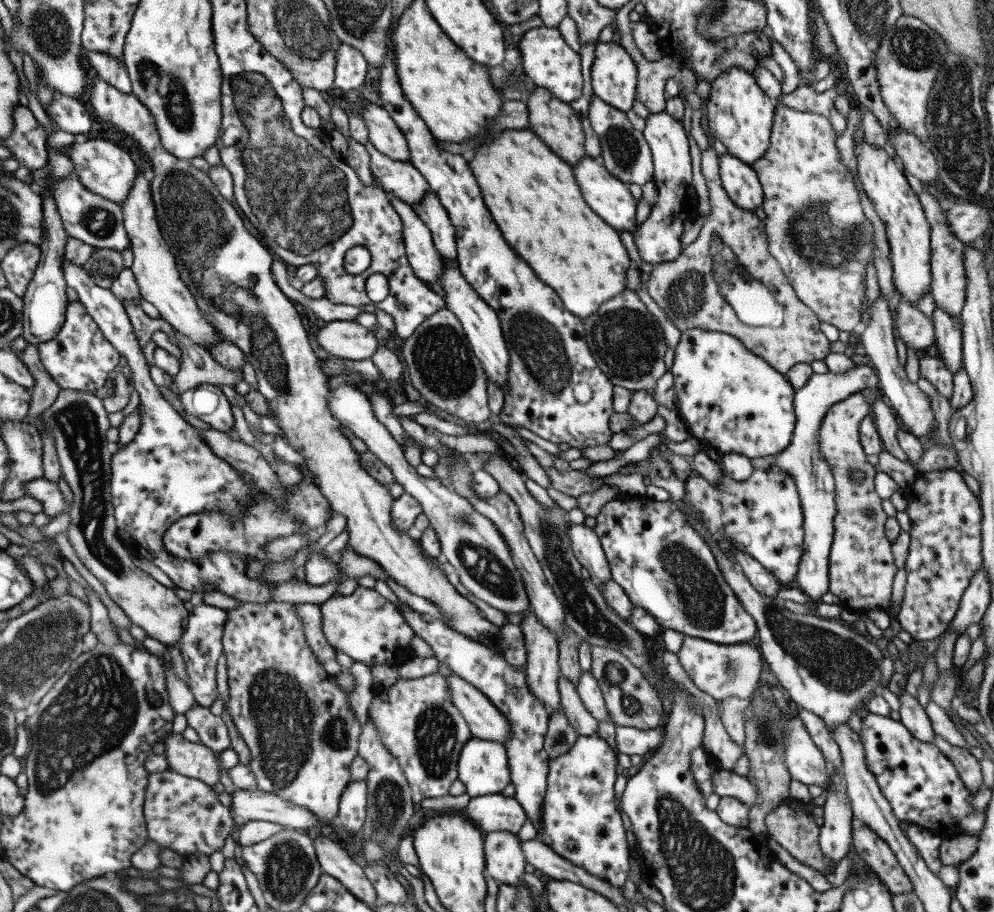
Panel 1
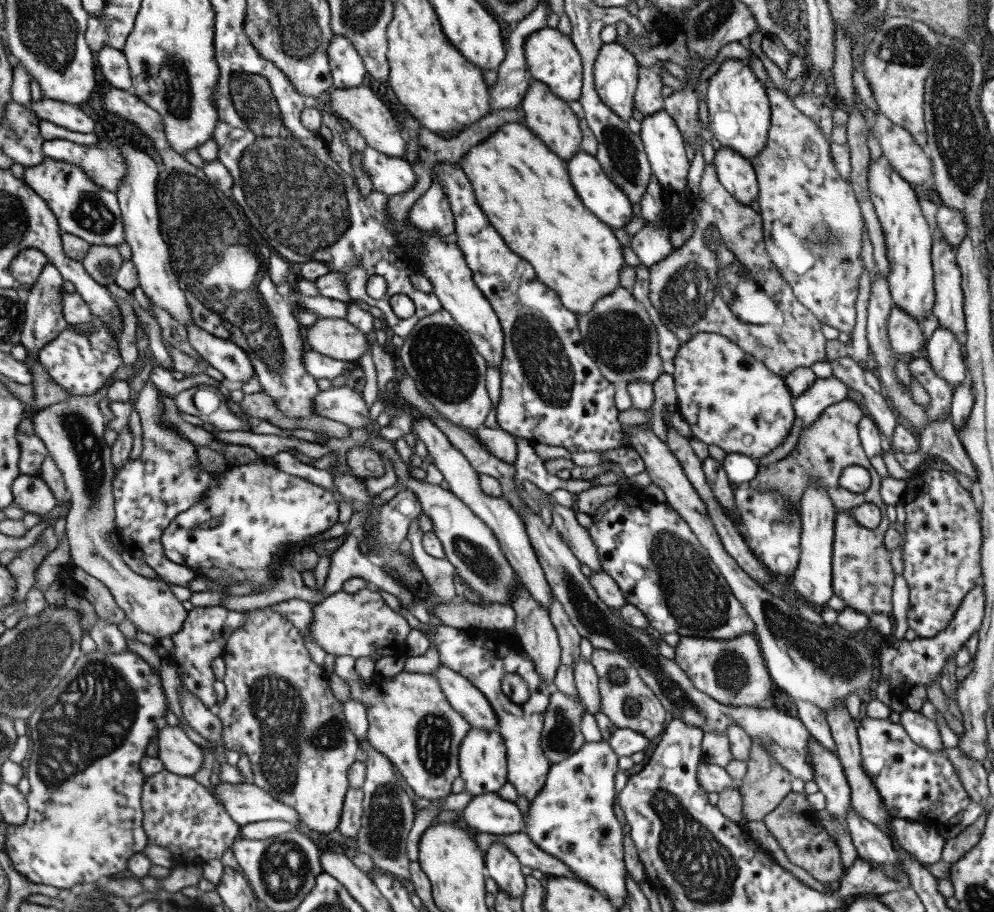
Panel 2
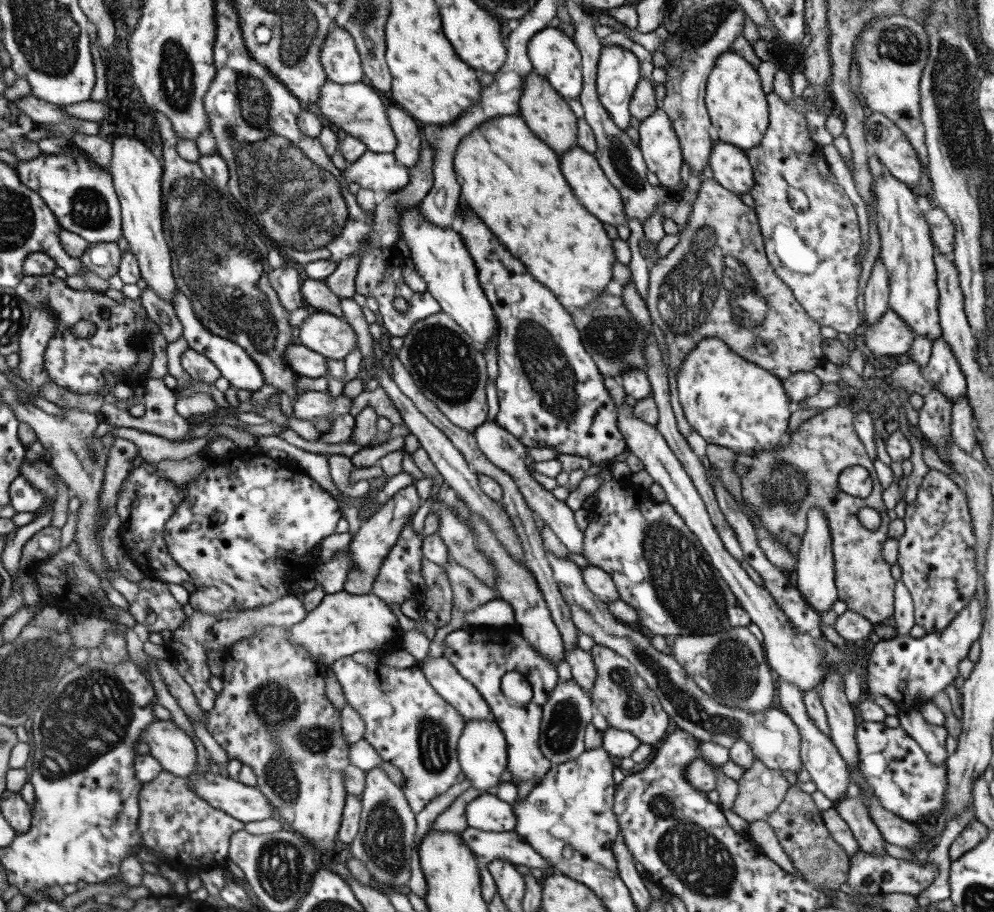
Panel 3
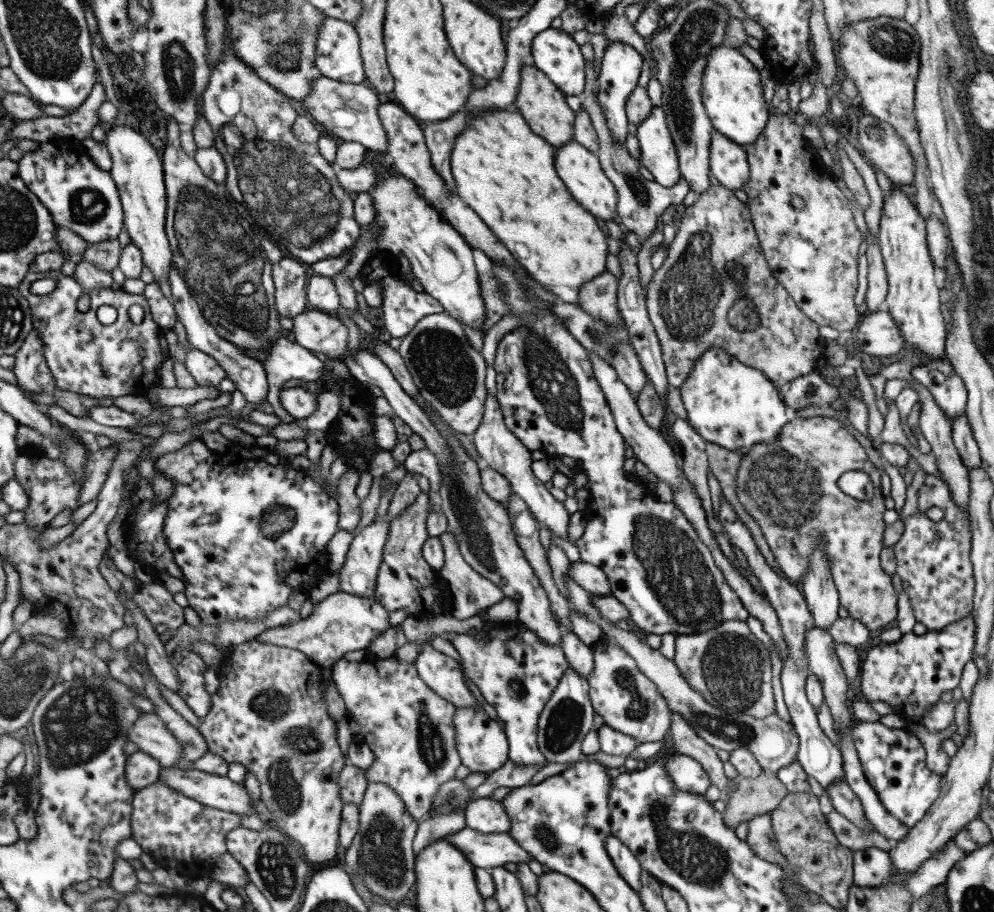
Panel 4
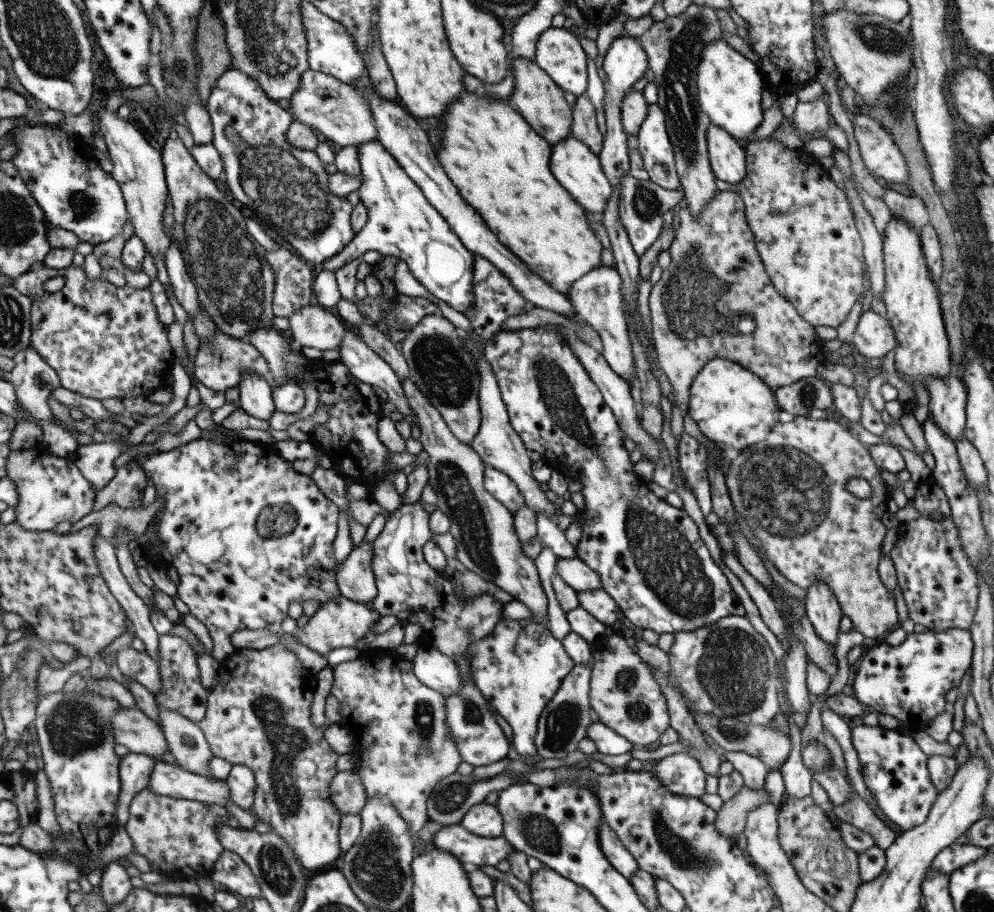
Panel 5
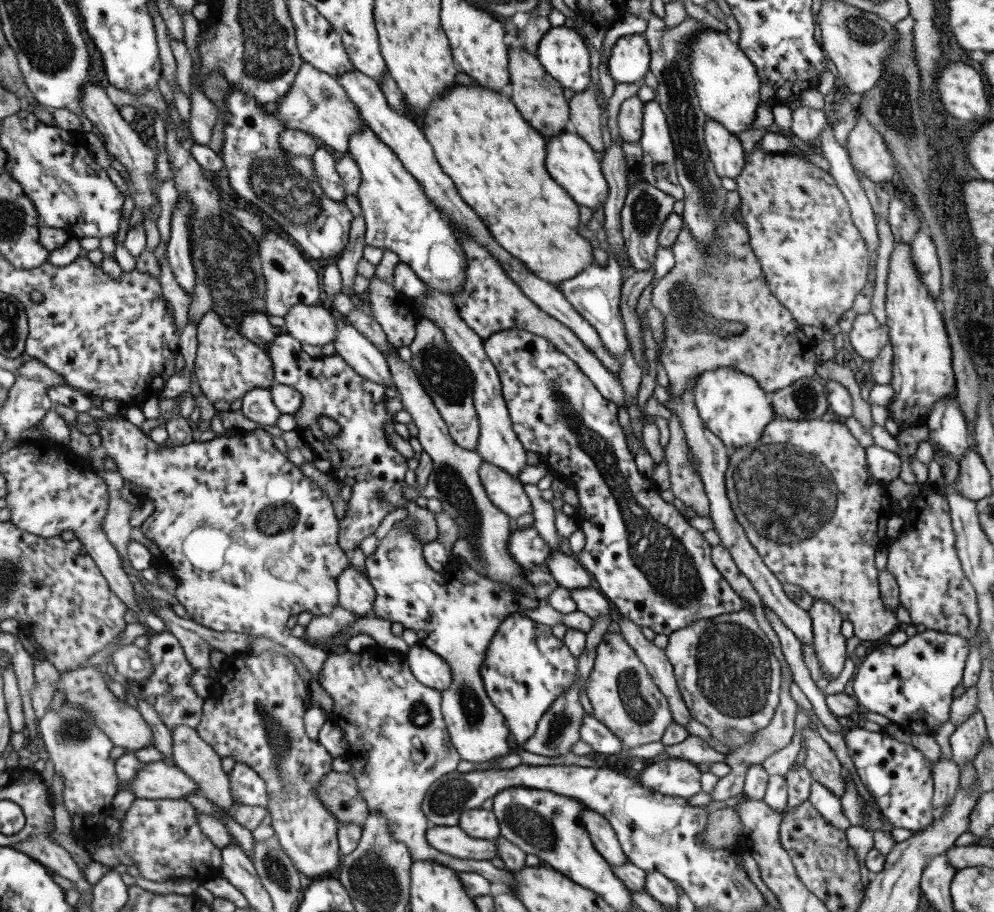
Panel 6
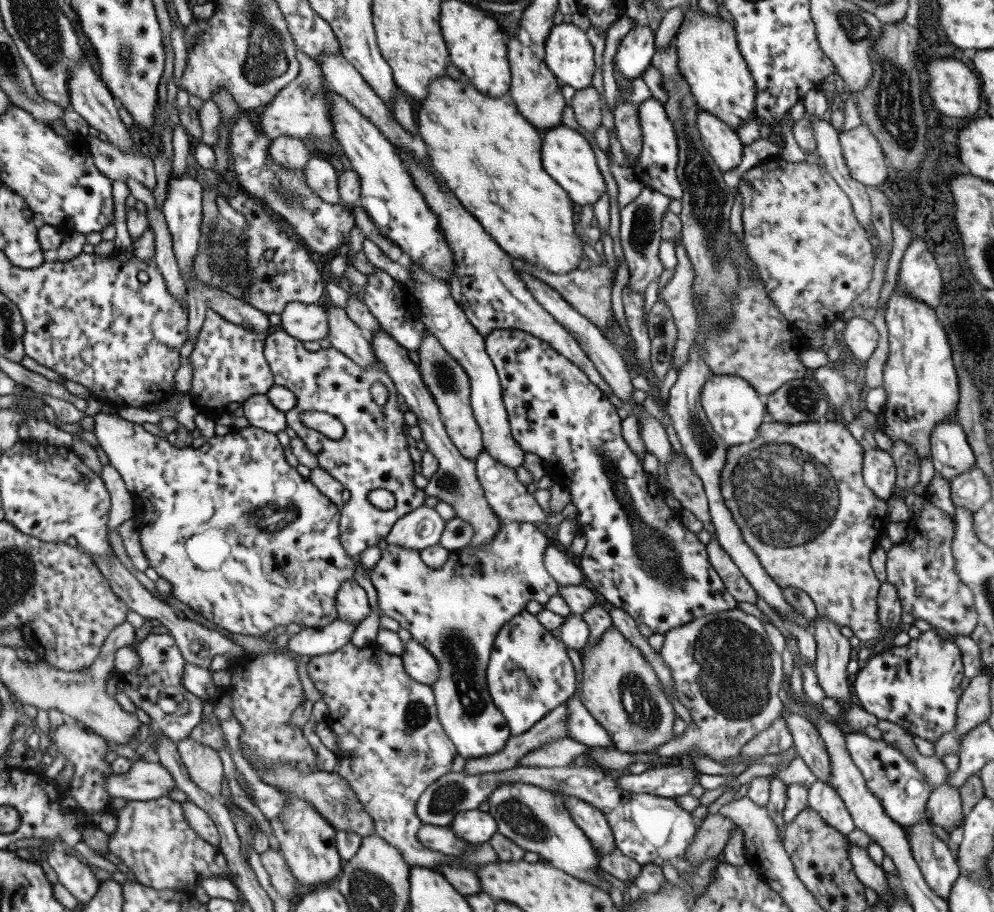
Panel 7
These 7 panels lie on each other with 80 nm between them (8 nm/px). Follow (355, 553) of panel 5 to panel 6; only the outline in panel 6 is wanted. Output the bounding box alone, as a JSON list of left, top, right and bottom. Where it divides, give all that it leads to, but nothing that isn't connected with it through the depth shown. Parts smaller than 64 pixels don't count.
[336,562,375,617]

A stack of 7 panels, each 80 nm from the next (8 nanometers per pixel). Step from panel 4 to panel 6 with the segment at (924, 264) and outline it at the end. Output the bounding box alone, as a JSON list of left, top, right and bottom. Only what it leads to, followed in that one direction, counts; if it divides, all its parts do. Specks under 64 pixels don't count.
[884,240,955,431]

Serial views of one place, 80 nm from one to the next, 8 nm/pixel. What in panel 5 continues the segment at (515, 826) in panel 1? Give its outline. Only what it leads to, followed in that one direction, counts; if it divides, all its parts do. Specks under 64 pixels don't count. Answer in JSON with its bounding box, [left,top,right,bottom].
[459,801,503,838]

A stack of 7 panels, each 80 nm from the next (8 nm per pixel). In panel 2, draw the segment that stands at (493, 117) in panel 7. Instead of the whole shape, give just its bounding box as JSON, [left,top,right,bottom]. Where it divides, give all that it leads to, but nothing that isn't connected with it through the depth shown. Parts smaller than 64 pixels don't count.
[458,124,625,313]

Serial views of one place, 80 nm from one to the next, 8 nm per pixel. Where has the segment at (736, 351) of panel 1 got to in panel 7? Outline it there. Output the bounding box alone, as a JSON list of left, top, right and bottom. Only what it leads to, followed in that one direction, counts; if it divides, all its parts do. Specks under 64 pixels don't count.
[700,374,768,446]

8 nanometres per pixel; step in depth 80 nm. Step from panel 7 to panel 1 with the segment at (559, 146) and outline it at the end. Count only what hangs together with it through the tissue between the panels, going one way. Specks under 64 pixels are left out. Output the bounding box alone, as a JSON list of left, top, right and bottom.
[572,155,637,232]

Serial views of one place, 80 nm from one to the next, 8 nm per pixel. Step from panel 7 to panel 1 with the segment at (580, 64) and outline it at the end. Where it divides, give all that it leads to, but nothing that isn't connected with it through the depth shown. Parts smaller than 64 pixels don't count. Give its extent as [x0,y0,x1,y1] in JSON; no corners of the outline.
[517,27,582,104]

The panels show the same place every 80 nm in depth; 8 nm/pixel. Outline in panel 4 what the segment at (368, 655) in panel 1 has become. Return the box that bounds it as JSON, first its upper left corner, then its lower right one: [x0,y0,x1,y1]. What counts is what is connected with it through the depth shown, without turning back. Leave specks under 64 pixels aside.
[253,591,391,669]

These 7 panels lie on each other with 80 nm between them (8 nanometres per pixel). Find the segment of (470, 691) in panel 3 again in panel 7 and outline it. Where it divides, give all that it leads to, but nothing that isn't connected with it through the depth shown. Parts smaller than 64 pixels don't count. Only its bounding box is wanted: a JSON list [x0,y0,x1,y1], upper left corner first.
[400,639,439,685]

